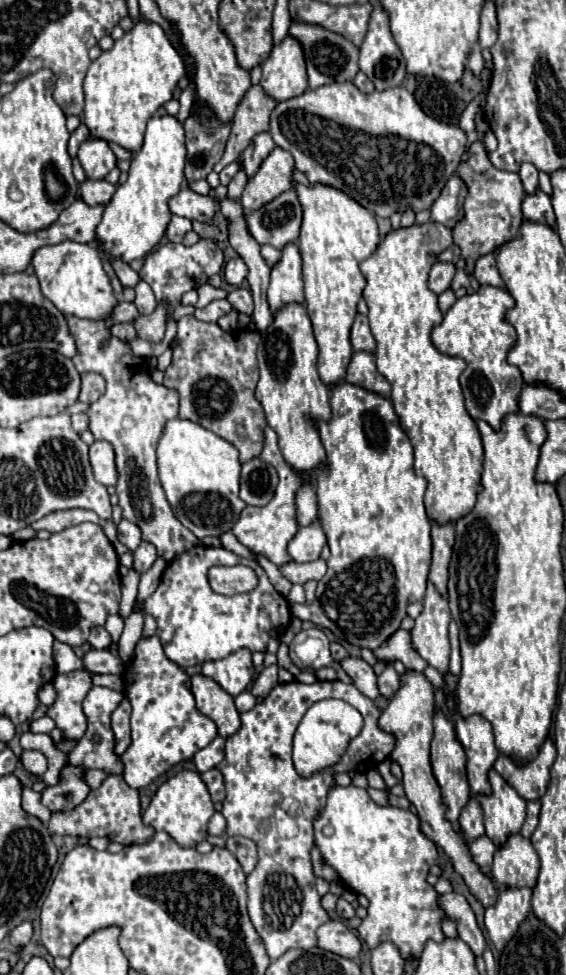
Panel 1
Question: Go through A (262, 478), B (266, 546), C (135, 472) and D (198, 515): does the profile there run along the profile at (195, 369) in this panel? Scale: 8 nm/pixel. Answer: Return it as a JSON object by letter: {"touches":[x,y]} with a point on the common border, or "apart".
{"A":{"touches":[250,459]},"B":{"touches":[263,440]},"C":{"touches":[178,396]},"D":{"touches":[214,433]}}

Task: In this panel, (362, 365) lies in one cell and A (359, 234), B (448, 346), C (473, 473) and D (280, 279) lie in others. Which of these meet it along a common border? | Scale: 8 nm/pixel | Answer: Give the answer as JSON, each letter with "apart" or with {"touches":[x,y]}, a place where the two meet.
{"A":{"touches":[347,365]},"B":"apart","C":{"touches":[382,375]},"D":"apart"}

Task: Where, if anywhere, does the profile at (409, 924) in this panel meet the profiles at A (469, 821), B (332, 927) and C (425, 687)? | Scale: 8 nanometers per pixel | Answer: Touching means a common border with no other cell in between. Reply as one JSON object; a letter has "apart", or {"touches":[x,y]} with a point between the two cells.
{"A":"apart","B":{"touches":[358,937]},"C":{"touches":[423,831]}}

